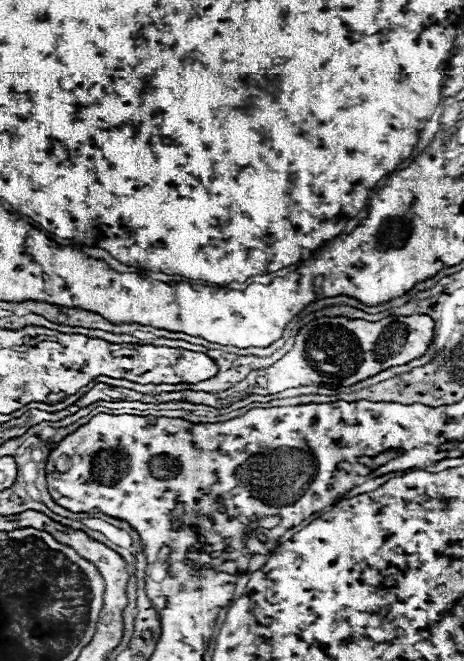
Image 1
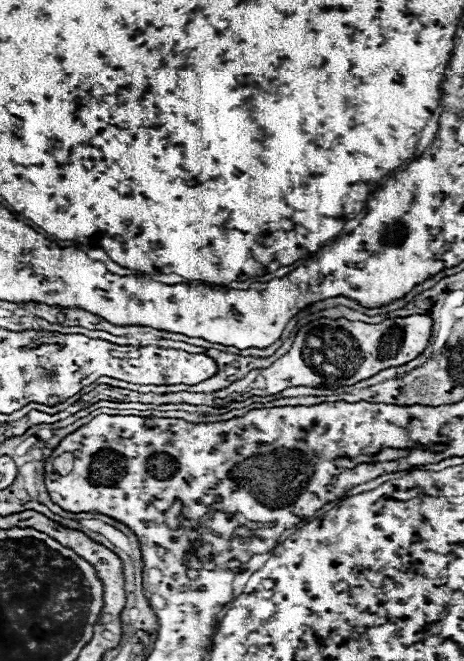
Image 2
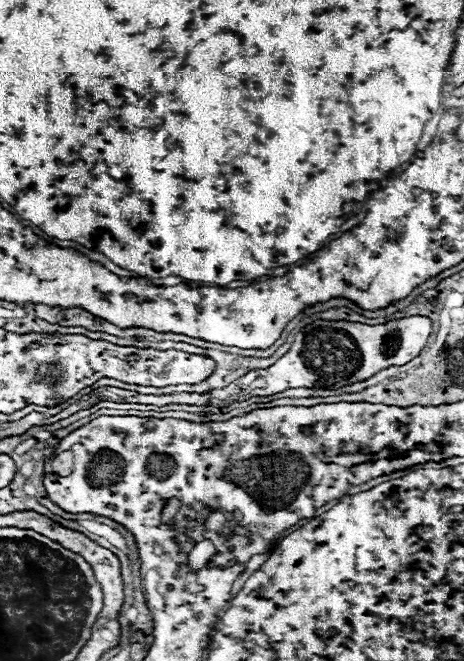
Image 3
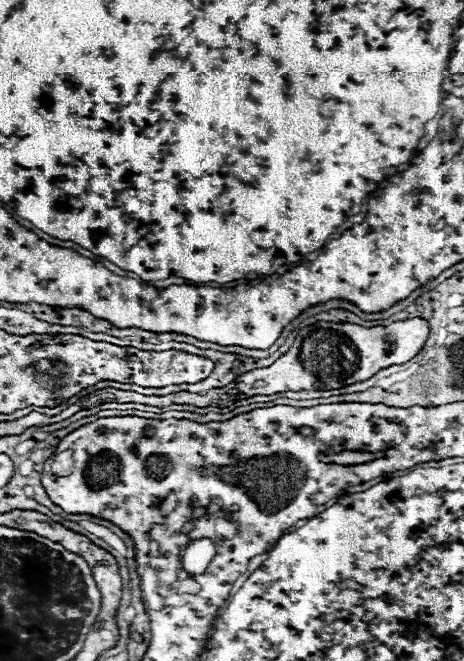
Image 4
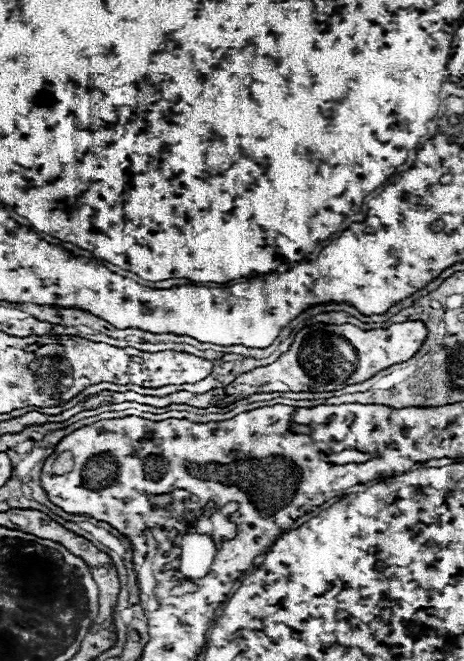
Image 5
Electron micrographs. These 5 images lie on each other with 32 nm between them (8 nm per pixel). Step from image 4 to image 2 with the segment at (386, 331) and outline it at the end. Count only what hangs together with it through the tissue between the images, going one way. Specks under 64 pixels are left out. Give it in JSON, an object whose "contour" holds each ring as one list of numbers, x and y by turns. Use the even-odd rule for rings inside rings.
{"contour":[[414,314,406,318,386,318,380,324,366,324,360,320,352,322,346,318,314,320,300,328,290,352,276,360,270,368,252,370,246,378,234,382,232,386,218,392,210,392,212,406,226,408,232,402,240,402,250,396,270,396,292,386,324,384,330,386,330,390,336,390,340,386,352,386,360,380,378,374,380,370,386,370,390,366,402,366,418,358,428,346,428,340,432,336,432,324,432,318,424,314]]}

